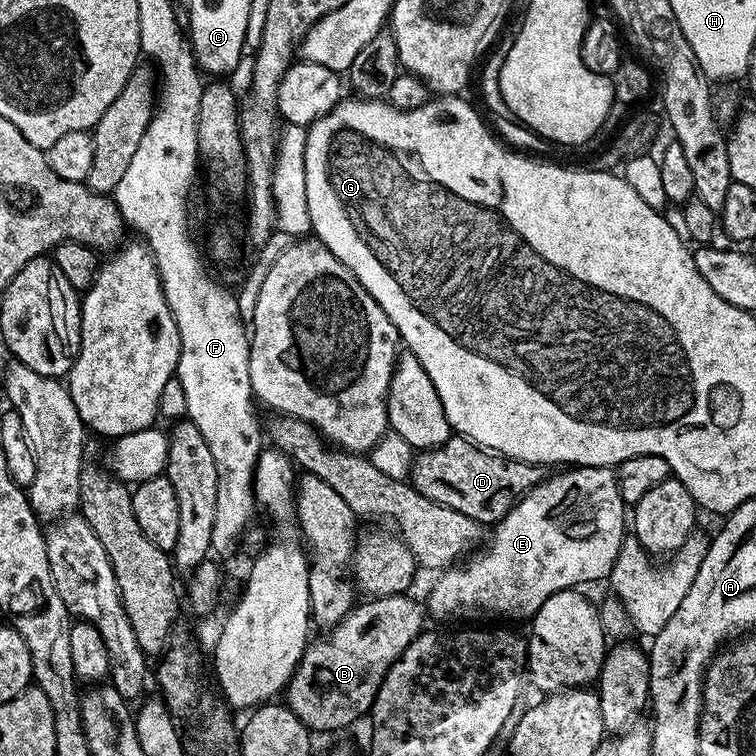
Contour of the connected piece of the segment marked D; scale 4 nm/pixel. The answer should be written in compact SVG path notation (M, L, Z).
M453 434L449 440L438 448L421 451L412 461L410 483L412 487L426 498L438 502L442 506L450 506L450 510L458 510L458 514L466 514L485 526L495 526L514 505L534 486L538 486L546 478L546 472L539 464L522 462L498 452L489 452L479 444L459 434Z

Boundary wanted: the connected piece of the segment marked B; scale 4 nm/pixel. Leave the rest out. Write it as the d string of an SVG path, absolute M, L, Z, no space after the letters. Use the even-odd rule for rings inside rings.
M403 594L365 599L365 604L357 603L335 628L321 635L324 636L321 640L313 639L305 648L300 665L288 683L286 704L313 733L336 732L339 728L348 728L359 716L367 717L371 713L378 686L382 686L382 678L386 678L390 666L404 653L406 646L410 646L410 642L414 642L416 636L425 631L425 605L410 597Z

